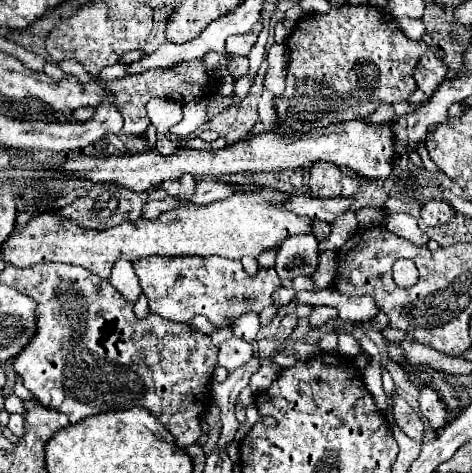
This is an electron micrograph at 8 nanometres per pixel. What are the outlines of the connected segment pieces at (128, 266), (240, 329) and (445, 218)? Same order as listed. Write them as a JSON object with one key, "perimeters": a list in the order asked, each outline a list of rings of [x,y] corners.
{"perimeters":[[[[116,261],[116,265],[112,267],[112,275],[110,275],[110,283],[124,295],[128,297],[128,301],[136,301],[138,295],[142,293],[140,291],[140,285],[138,285],[138,277],[132,269],[132,263],[130,261]]],[[[244,313],[244,317],[238,317],[232,325],[234,335],[244,341],[254,341],[260,328],[260,315],[258,313]]],[[[432,199],[422,207],[420,217],[428,227],[440,227],[440,225],[446,225],[446,223],[454,221],[456,211],[454,211],[454,207],[450,203],[440,201],[440,199]]]]}

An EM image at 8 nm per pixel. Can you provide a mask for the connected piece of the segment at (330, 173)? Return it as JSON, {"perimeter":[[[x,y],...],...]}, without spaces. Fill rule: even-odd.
{"perimeter":[[[316,161],[308,169],[310,173],[310,191],[314,197],[338,197],[342,191],[342,179],[340,169],[332,163]]]}

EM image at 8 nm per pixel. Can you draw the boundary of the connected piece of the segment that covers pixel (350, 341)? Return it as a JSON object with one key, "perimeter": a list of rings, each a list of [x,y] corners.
{"perimeter":[[[340,333],[340,349],[342,353],[348,357],[348,359],[354,359],[360,351],[360,345],[358,341],[352,337],[352,335],[346,335],[346,333]]]}

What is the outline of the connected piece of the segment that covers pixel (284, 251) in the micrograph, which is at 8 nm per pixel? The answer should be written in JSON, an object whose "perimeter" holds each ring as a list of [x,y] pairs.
{"perimeter":[[[312,233],[288,237],[276,257],[276,273],[280,279],[312,275],[318,267],[318,241]]]}

